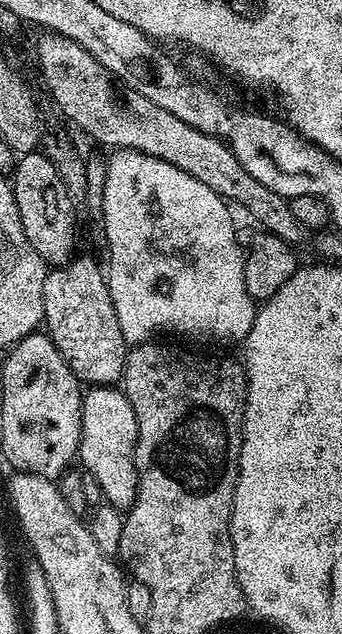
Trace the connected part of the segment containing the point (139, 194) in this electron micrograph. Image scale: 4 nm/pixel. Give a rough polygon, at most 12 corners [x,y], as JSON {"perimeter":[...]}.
{"perimeter":[[107,159],[106,277],[128,344],[239,343],[256,319],[229,203]]}

